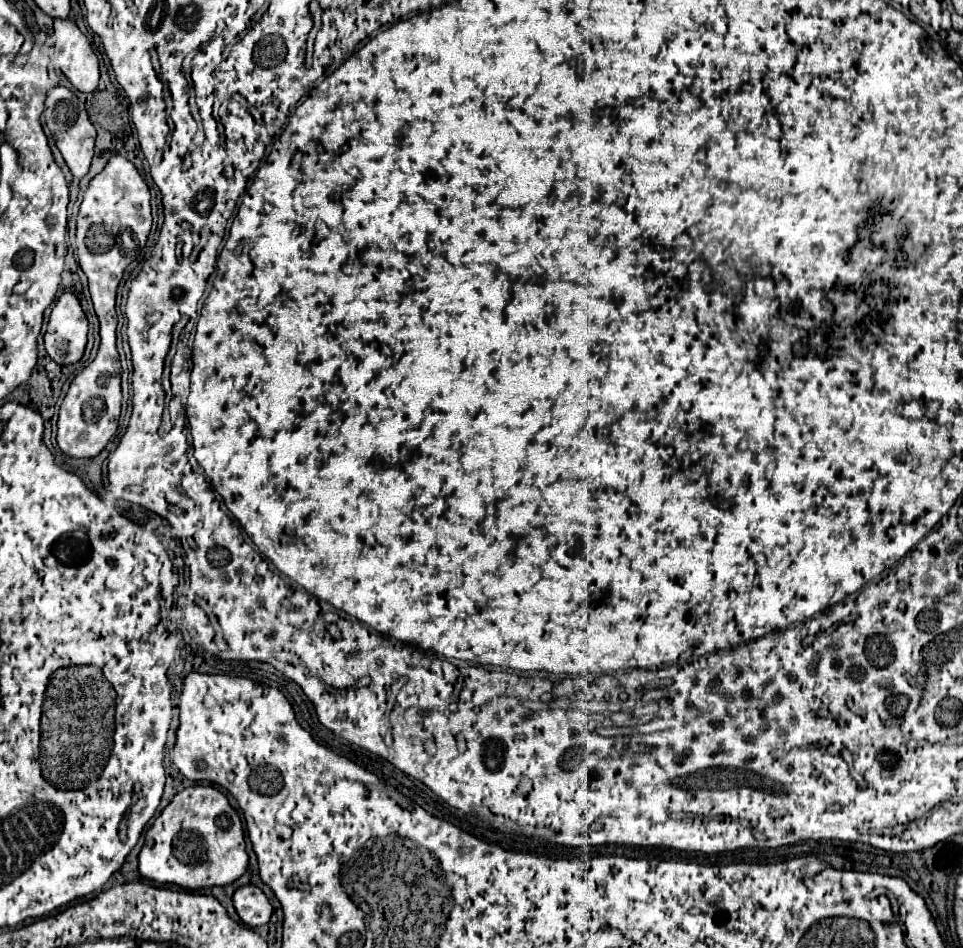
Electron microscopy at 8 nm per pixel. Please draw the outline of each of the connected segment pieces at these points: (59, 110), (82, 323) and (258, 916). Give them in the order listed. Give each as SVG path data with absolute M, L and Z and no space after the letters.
M57 85L49 91L43 117L45 117L45 125L49 127L49 131L55 139L55 145L61 151L69 171L73 173L73 177L81 179L89 171L89 163L91 163L93 147L95 147L95 127L87 117L85 105L79 101L79 97L71 89Z
M65 291L53 305L47 331L45 331L45 351L59 365L77 363L87 345L87 317L81 309L77 295Z
M255 885L239 887L233 893L233 905L235 905L235 911L241 917L241 921L249 927L265 925L271 919L271 913L273 913L271 903L263 895L263 891Z

